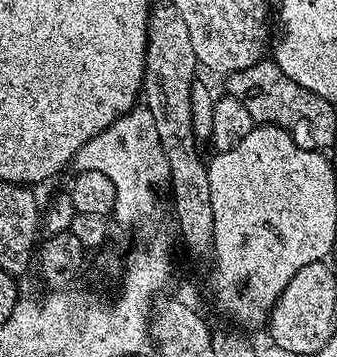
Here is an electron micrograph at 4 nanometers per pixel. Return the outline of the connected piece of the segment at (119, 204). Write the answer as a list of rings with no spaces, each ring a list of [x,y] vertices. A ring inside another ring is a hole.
[[[136,105],[124,113],[113,125],[109,125],[97,137],[93,137],[81,149],[77,149],[73,160],[76,172],[96,171],[105,173],[113,181],[115,209],[113,219],[131,227],[147,219],[155,211],[155,187],[169,180],[169,165],[161,149],[161,137],[157,137],[157,125],[153,113],[142,105]]]

